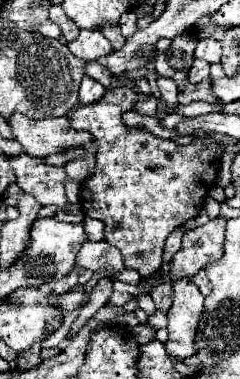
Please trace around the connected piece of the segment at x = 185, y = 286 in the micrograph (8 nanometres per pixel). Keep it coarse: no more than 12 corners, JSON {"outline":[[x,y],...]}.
{"outline":[[189,277],[173,283],[167,311],[171,359],[195,353],[203,295]]}

